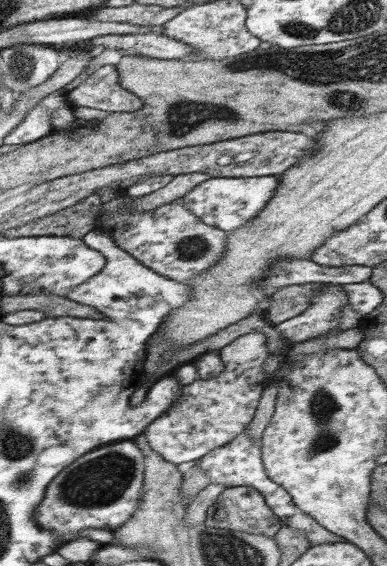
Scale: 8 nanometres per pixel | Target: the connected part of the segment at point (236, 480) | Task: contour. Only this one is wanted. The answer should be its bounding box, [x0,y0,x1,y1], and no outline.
[196,430,299,516]

